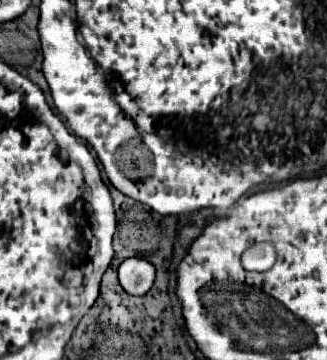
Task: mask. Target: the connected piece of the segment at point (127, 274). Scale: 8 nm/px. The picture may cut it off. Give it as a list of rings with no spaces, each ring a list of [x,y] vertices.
[[[139,257],[125,259],[119,265],[119,283],[129,295],[145,295],[155,279],[155,267]]]

